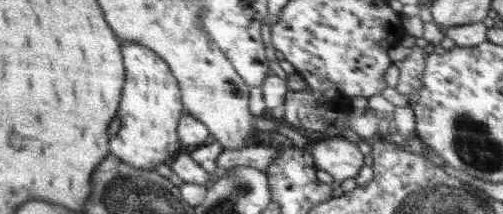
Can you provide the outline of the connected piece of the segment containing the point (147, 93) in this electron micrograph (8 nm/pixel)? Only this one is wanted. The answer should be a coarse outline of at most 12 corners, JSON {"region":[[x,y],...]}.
{"region":[[120,43],[121,128],[109,153],[136,168],[170,163],[185,111],[167,62]]}

